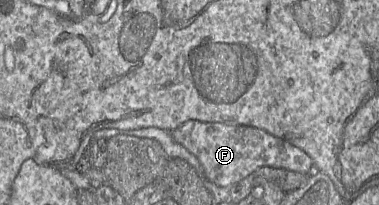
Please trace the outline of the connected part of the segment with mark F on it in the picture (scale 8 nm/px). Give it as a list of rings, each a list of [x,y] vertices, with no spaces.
[[[189,120],[171,131],[171,133],[173,139],[177,143],[181,144],[198,158],[204,168],[207,178],[221,187],[231,187],[250,175],[255,176],[254,173],[265,166],[283,168],[304,174],[311,174],[314,171],[313,160],[305,151],[260,128],[244,125],[227,125],[219,122]]]

